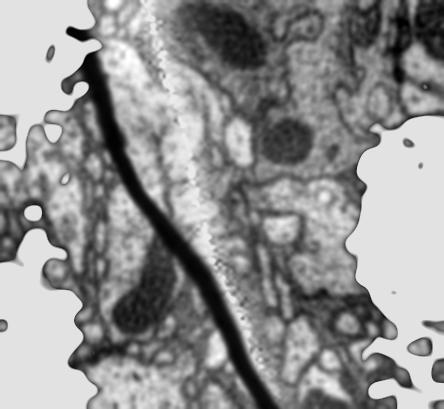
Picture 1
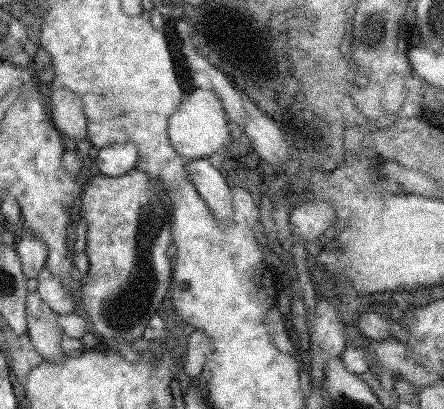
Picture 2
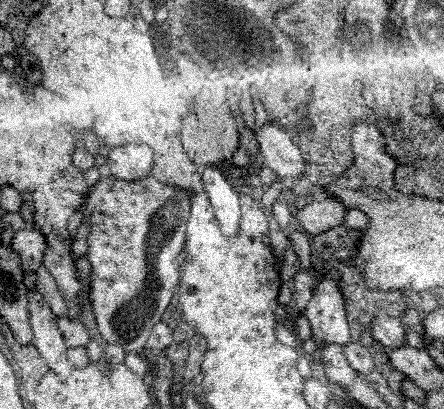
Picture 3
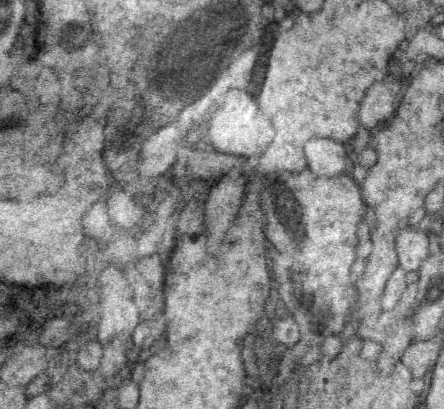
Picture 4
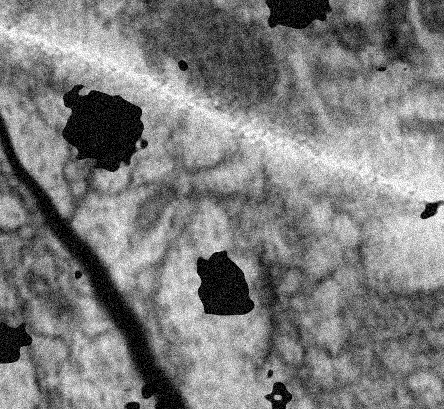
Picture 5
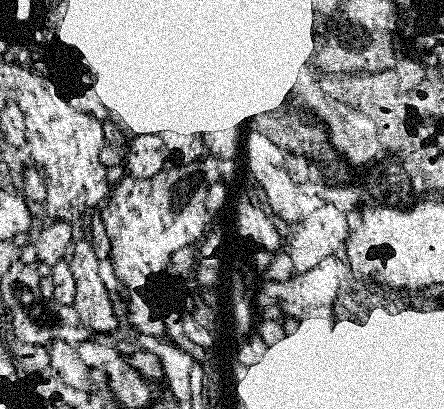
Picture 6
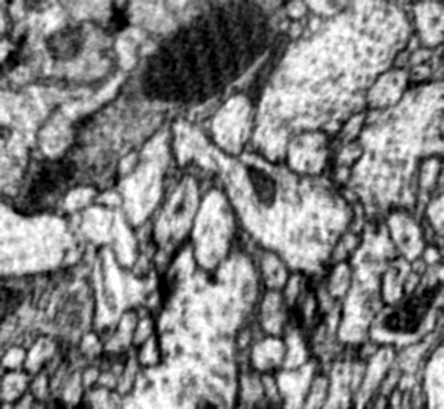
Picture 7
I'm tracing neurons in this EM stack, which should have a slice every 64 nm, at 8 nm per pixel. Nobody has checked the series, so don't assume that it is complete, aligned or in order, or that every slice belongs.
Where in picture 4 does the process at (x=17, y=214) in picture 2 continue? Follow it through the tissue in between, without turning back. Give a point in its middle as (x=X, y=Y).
(x=432, y=201)

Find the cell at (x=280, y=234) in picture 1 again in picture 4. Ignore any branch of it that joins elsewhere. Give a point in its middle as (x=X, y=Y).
(x=122, y=213)

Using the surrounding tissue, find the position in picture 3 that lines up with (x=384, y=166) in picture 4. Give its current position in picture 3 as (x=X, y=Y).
(x=65, y=165)

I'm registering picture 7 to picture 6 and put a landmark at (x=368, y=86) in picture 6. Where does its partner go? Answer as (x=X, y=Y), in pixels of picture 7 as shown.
(x=49, y=93)

